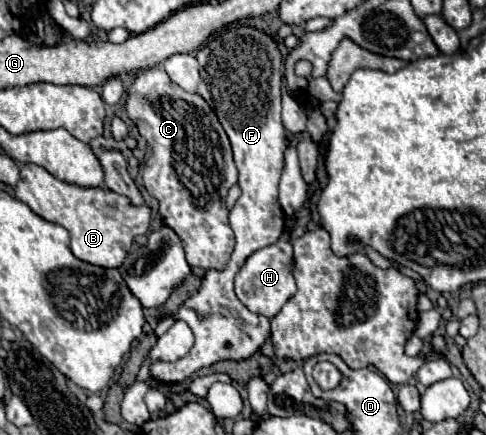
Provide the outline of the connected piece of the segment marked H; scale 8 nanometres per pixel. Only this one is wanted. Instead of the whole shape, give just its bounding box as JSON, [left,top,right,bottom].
[235,232,297,318]

